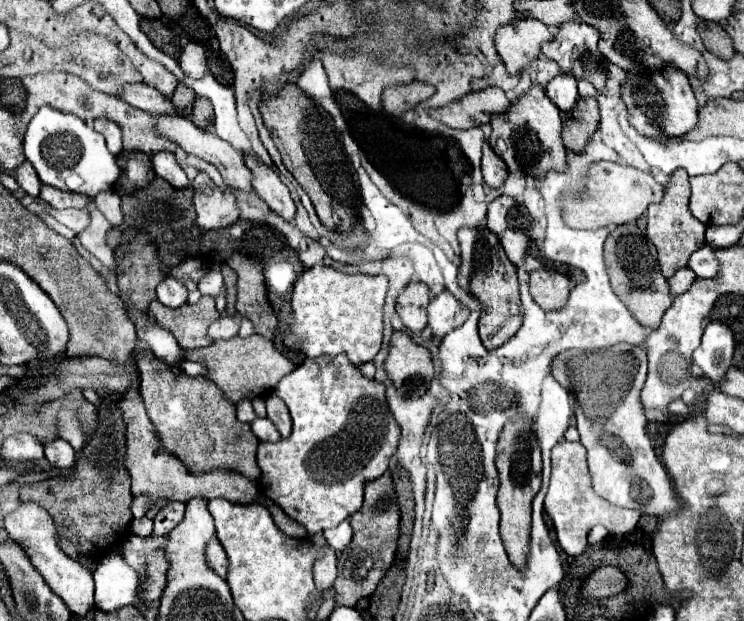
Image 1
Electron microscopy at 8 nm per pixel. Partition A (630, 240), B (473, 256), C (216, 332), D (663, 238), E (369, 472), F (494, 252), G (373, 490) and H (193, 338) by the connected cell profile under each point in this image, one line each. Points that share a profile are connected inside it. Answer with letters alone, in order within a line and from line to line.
A
B F
C
D
E
G
H

